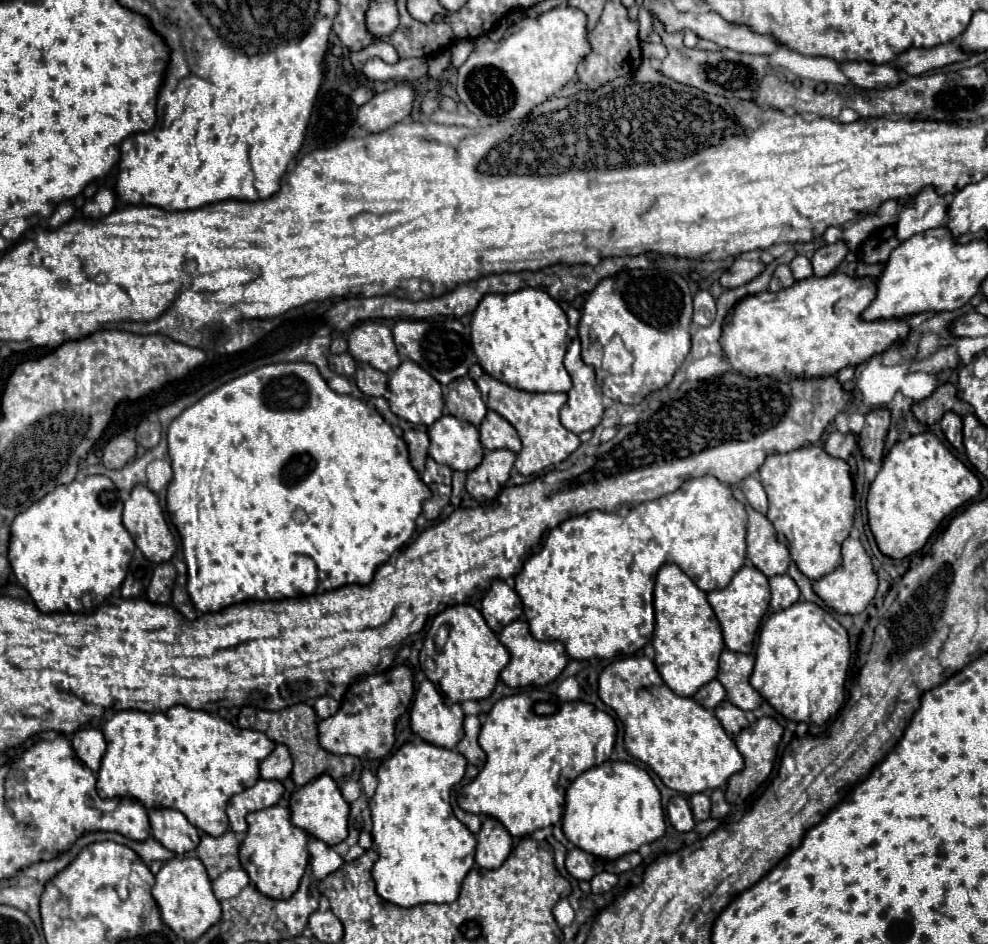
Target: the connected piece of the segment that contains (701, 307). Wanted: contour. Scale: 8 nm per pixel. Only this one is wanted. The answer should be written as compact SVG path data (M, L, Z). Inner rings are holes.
M698 291L694 297L694 323L708 327L716 317L716 301L708 291Z

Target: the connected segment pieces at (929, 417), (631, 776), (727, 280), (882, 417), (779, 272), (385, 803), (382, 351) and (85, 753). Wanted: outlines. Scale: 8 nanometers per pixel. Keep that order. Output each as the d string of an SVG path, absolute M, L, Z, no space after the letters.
M942 383L930 397L912 403L912 413L922 425L934 425L946 411L956 411L960 417L972 413L972 407L958 399L956 387L952 383Z
M606 761L584 771L568 787L562 829L564 835L586 853L602 859L618 859L664 835L666 819L660 791L642 767L628 761Z
M738 257L738 259L732 263L732 267L722 275L720 283L722 283L724 287L728 287L728 289L740 287L740 285L752 281L756 275L760 275L760 273L764 271L764 267L766 267L766 265L764 265L758 257L754 257L754 259Z
M872 409L866 415L866 429L858 439L860 451L870 461L880 461L884 455L884 441L890 427L890 411L888 409Z
M778 265L778 269L774 271L774 277L770 281L770 291L782 291L792 287L792 283L796 283L792 271L788 265Z
M426 741L404 743L394 755L386 757L378 771L378 787L370 803L372 811L372 839L378 851L378 861L372 867L376 891L382 899L398 907L414 907L420 903L452 903L458 899L462 879L474 867L476 835L462 825L452 811L452 805L442 799L450 797L450 789L460 783L466 771L466 759L458 751L444 749Z
M365 321L348 335L348 353L362 363L372 365L378 371L390 373L400 365L392 331L379 321Z
M94 727L78 729L72 737L72 747L74 747L78 759L86 767L90 767L94 773L100 769L100 761L106 751L106 739L100 729L94 729Z

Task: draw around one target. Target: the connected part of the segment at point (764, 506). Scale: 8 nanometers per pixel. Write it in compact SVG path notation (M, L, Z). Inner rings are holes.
M746 477L742 483L740 483L740 489L746 497L746 501L760 513L766 513L768 511L768 499L766 499L766 491L762 487L762 483L756 479L756 477Z

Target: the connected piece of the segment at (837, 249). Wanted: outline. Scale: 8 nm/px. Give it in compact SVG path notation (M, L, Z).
M836 241L834 245L824 245L822 249L818 249L812 257L812 267L814 267L814 275L816 277L826 277L830 275L838 263L846 257L848 247L844 241Z

